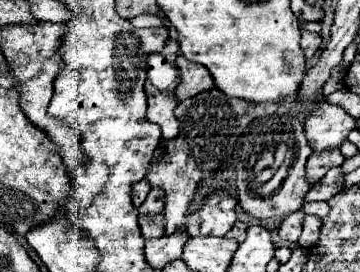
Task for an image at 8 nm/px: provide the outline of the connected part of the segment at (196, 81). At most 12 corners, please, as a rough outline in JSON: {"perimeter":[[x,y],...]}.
{"perimeter":[[177,57],[181,81],[177,101],[213,87],[213,77],[203,65]]}

